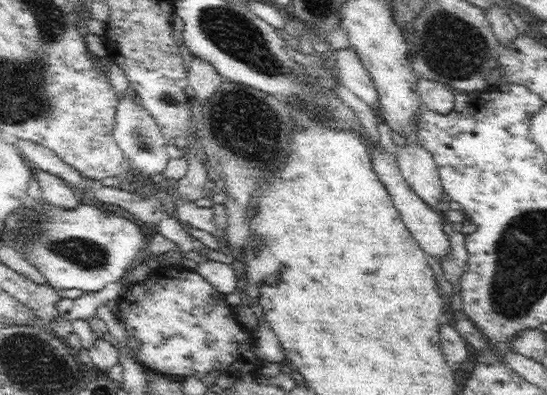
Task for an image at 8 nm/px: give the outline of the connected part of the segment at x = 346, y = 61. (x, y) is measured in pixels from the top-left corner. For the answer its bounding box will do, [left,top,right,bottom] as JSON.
[334,46,378,109]

